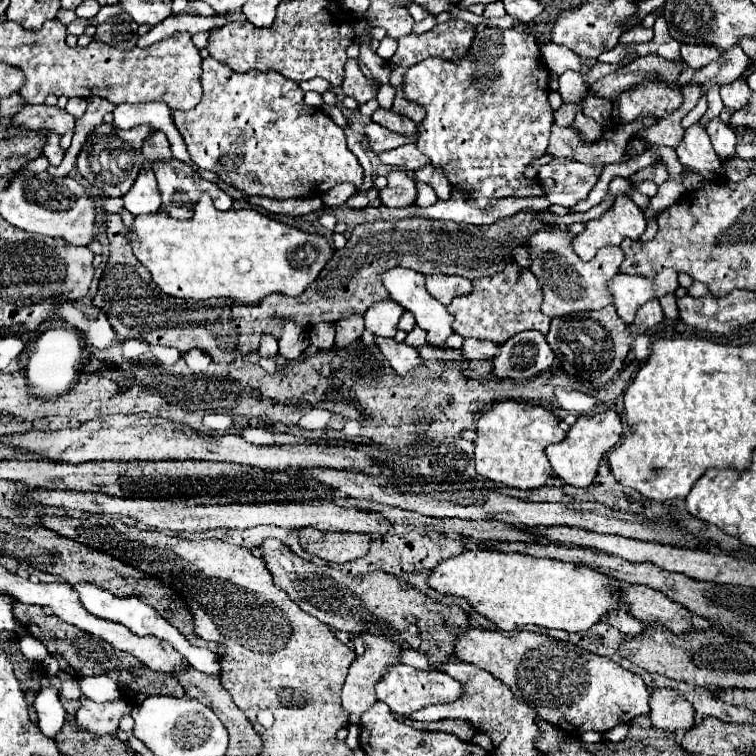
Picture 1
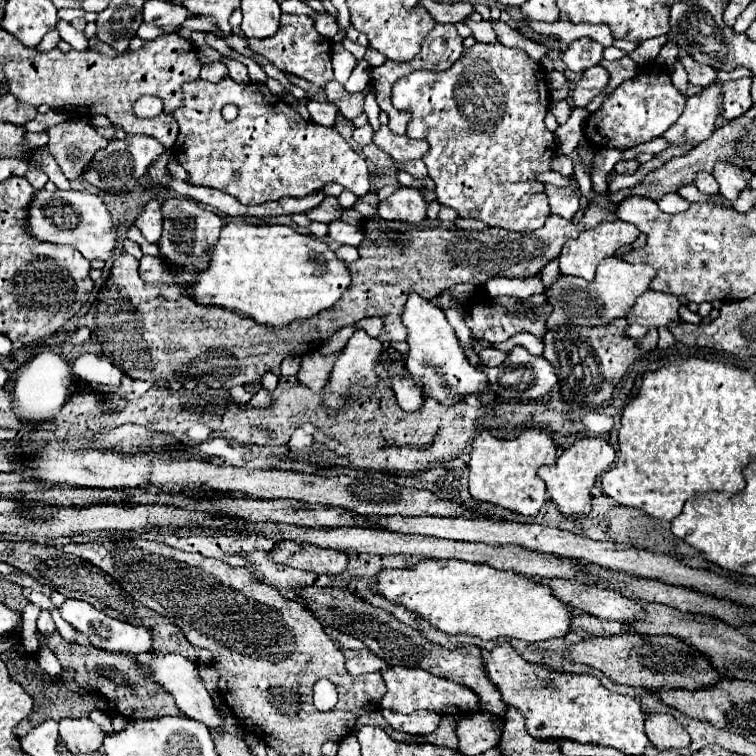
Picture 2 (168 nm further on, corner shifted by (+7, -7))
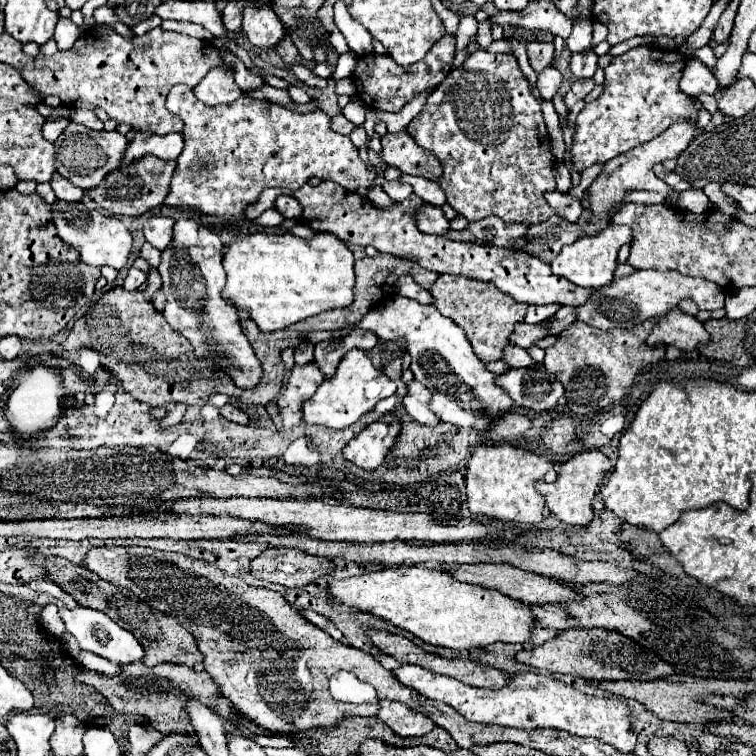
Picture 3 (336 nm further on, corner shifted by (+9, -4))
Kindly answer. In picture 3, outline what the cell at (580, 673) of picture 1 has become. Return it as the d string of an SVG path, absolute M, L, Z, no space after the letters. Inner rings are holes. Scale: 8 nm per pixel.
M409 663L397 667L393 675L397 677L397 681L401 681L401 685L415 689L423 697L439 699L451 705L467 721L497 723L527 731L561 729L577 737L595 737L613 745L621 753L633 753L637 745L637 733L631 729L631 709L623 699L591 697L563 681L539 673L515 673L511 675L511 681L507 681L507 685L497 691L469 687L457 679L451 679L447 675L435 675L423 667Z

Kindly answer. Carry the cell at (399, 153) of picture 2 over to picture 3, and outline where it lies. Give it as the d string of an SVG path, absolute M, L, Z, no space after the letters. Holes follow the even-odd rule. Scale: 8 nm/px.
M407 131L387 133L381 137L381 159L387 165L401 169L401 173L421 175L433 181L441 177L441 165L437 157L421 149Z

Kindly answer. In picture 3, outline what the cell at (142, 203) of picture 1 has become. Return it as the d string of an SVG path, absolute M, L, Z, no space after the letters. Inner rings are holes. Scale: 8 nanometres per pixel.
M151 215L145 221L143 227L143 235L145 239L159 251L163 251L165 247L169 247L171 241L171 229L173 229L173 219L171 217L163 217L163 215Z

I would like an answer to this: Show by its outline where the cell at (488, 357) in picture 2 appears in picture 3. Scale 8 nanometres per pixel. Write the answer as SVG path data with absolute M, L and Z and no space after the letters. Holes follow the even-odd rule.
M513 345L505 347L501 361L505 361L509 367L531 367L531 365L535 365L535 361L527 355L525 349L513 347Z

